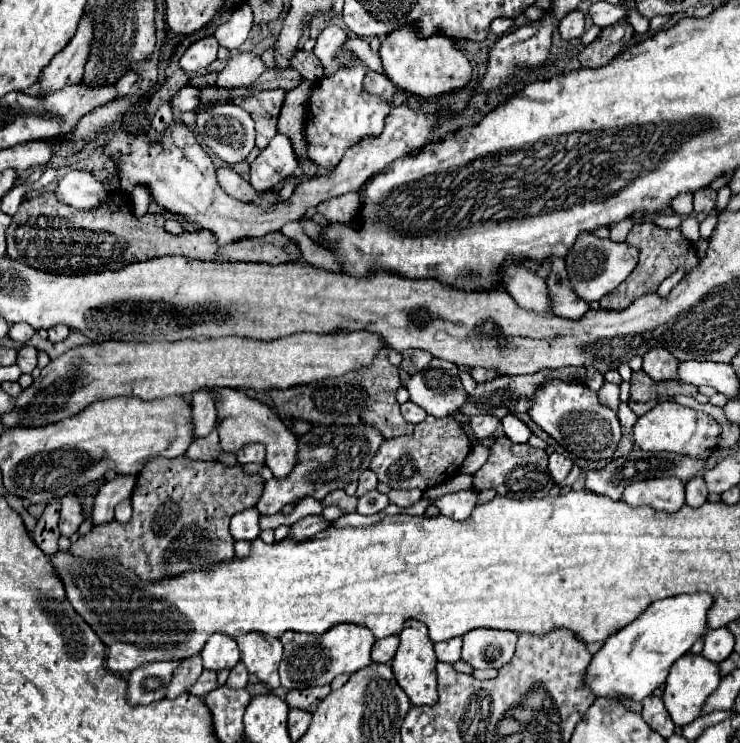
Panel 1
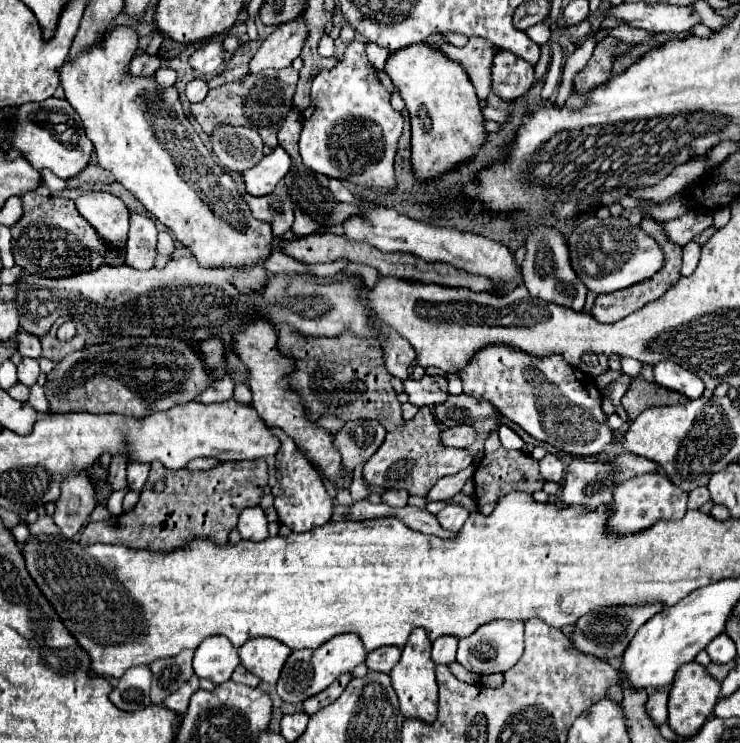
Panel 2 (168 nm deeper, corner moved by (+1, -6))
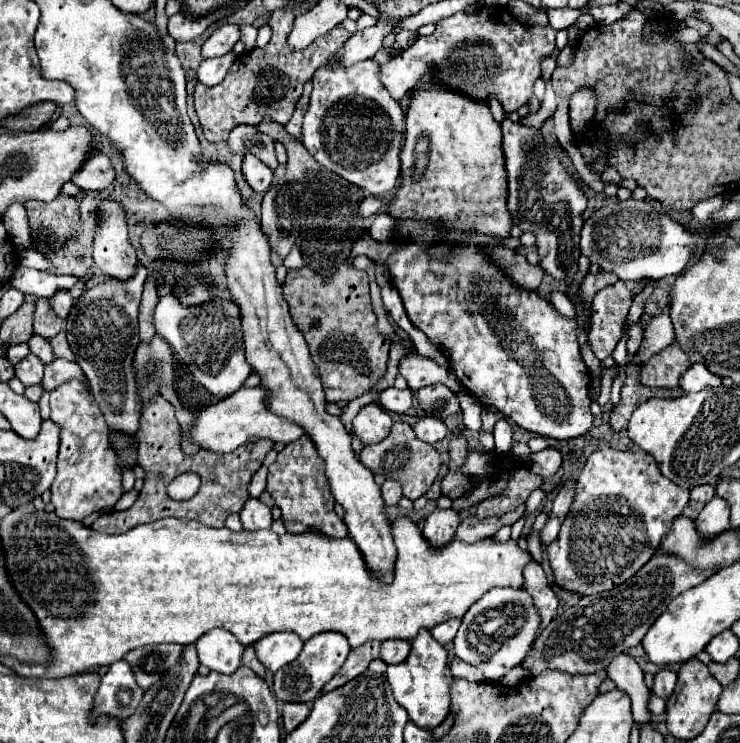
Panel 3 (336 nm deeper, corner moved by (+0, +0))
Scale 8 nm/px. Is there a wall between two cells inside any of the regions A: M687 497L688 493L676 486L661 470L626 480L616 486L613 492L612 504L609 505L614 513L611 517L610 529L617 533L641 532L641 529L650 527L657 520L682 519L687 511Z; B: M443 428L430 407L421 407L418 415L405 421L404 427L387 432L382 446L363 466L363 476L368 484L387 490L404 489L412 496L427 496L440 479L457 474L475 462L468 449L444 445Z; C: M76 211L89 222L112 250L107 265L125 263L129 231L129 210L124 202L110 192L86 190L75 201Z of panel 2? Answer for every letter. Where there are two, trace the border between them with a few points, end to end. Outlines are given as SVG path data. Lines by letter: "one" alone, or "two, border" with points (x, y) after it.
A: one
B: one
C: one

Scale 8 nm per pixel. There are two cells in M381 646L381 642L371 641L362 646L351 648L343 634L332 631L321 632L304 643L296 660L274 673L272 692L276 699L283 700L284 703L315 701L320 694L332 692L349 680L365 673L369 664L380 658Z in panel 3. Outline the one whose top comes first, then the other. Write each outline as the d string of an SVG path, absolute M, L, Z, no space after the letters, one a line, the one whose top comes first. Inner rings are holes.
M321 632L313 638L309 638L304 643L297 659L274 673L271 689L276 699L283 700L284 703L315 701L322 694L325 684L332 680L333 676L343 666L350 651L351 645L341 633Z
M378 641L366 642L362 646L351 648L343 666L337 671L332 680L329 680L324 686L322 693L329 693L340 686L343 686L349 680L361 676L369 667L369 664L375 659L380 658L382 643Z

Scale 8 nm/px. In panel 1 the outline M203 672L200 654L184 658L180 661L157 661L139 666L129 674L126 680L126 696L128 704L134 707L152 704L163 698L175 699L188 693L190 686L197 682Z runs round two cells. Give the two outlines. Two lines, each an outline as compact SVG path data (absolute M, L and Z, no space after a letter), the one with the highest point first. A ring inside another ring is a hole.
M200 654L180 660L180 666L173 671L166 698L175 699L179 695L188 693L190 686L197 682L203 672L203 663Z
M157 661L139 666L129 674L126 680L128 704L134 707L152 704L166 697L166 690L173 671L180 661Z

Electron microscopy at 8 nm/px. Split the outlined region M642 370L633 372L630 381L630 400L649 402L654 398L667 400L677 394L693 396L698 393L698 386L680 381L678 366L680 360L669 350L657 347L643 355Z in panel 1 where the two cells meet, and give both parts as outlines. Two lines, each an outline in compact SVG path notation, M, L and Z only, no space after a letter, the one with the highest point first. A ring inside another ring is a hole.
M657 347L649 350L643 355L642 370L655 380L659 381L680 381L678 377L678 366L680 360L675 358L669 350Z
M643 370L633 372L630 381L630 400L633 402L649 402L654 398L667 400L668 397L677 394L693 396L698 393L698 386L682 381L656 382Z

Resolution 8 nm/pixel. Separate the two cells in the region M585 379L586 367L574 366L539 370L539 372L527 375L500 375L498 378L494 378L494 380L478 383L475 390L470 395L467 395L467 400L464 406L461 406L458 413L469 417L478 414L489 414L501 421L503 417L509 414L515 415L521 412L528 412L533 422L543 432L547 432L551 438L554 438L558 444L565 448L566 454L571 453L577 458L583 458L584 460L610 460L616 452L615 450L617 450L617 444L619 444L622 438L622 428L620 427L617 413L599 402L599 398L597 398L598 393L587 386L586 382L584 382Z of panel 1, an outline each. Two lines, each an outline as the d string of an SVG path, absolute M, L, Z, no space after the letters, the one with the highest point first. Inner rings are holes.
M569 366L560 369L539 370L539 372L527 375L500 375L498 378L494 378L494 380L478 383L475 390L470 395L467 395L467 400L458 413L469 417L478 414L489 414L498 418L499 421L509 414L527 413L531 406L531 395L535 393L537 387L544 383L545 380L552 378L562 381L584 382L586 379L586 367Z
M548 379L531 395L528 414L543 432L565 448L566 454L571 453L584 460L610 460L622 438L622 428L617 413L601 404L597 394L586 382Z

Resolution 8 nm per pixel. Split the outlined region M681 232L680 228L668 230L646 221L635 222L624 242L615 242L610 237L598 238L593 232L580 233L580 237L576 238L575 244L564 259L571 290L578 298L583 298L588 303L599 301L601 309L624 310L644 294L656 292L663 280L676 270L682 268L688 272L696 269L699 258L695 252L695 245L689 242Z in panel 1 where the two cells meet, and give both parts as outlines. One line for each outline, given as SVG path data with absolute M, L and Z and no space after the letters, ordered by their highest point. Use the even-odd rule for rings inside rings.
M650 221L635 222L630 234L627 235L626 242L640 251L637 266L615 290L598 300L601 309L624 310L644 294L656 292L663 280L671 276L676 270L682 268L688 272L696 269L699 258L695 252L695 245L689 242L681 232L680 228L668 230L667 228L660 228L660 226L652 224Z
M593 232L580 233L564 261L570 278L571 290L586 302L598 301L624 282L638 263L640 251L629 242L615 242L608 238L598 238Z

